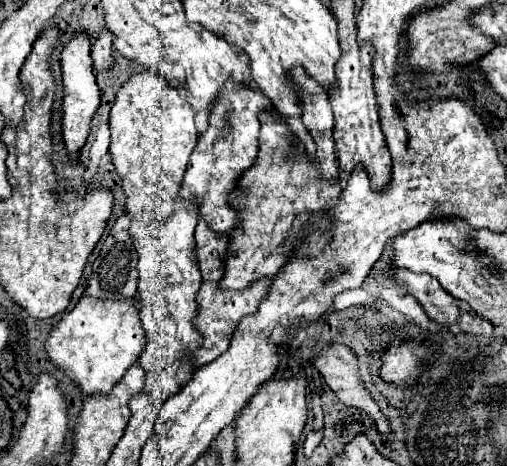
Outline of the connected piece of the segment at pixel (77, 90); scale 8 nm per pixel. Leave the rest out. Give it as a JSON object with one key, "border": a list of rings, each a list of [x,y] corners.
{"border":[[[77,34],[61,52],[61,70],[63,70],[63,86],[65,86],[65,98],[63,98],[63,138],[67,144],[67,150],[71,156],[77,156],[79,148],[85,144],[85,138],[89,134],[91,118],[101,102],[99,88],[95,84],[93,74],[93,62],[91,62],[91,42],[87,34]]]}

